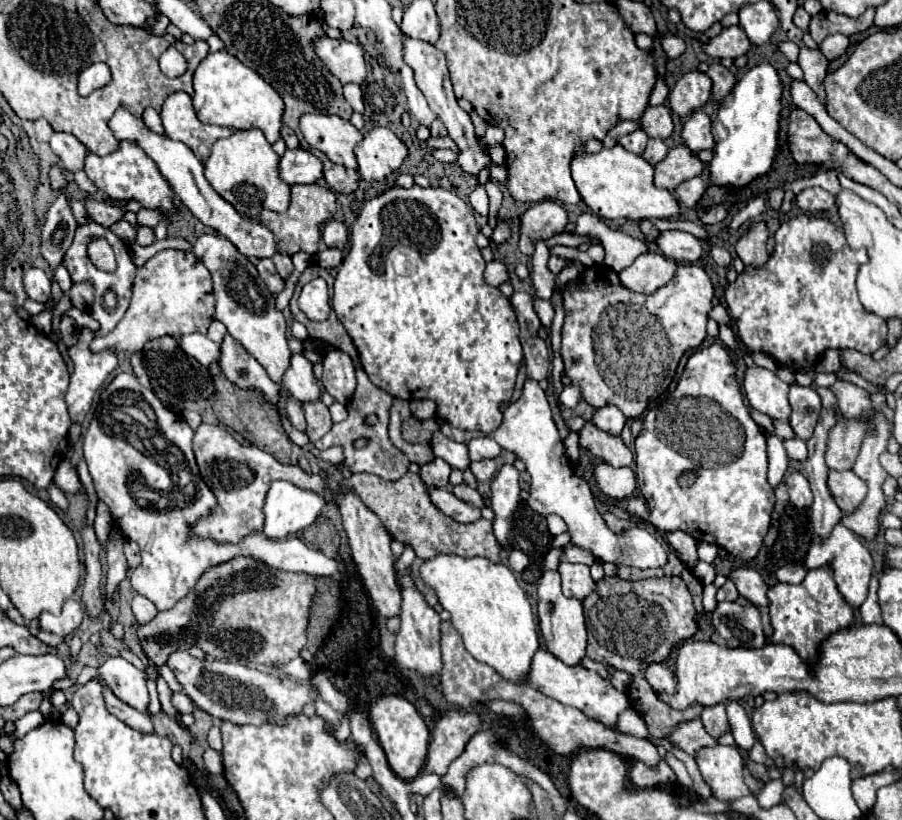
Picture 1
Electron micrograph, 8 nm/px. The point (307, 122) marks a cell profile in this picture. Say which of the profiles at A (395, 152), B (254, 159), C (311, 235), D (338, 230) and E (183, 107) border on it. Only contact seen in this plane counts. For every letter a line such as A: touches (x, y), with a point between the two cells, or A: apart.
A: touches (354, 152)
B: apart
C: apart
D: apart
E: apart

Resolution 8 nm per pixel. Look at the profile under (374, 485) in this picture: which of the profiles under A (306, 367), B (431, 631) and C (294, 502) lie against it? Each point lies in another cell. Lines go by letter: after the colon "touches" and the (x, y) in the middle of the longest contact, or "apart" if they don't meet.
A: apart
B: touches (412, 549)
C: apart

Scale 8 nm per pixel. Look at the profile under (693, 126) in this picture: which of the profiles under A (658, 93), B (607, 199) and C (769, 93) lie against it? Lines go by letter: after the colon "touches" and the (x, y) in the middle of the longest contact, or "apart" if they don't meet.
A: apart
B: apart
C: touches (712, 133)

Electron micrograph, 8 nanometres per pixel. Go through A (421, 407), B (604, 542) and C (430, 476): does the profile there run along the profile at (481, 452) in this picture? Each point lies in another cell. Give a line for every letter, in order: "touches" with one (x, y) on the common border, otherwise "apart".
A: apart
B: touches (495, 441)
C: apart

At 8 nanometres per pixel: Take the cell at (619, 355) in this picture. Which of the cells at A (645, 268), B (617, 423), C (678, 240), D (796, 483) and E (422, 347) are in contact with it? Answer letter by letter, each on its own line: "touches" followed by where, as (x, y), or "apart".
A: touches (645, 293)
B: touches (616, 407)
C: touches (689, 263)
D: apart
E: apart

